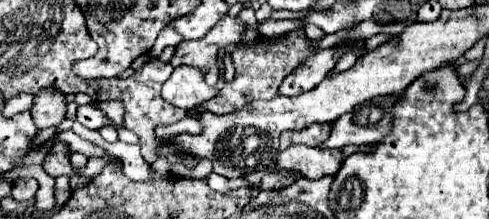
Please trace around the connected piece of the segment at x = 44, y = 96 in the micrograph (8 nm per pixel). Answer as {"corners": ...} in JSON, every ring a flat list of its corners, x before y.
{"corners":[[41,91,35,95,35,103,31,107,31,117,39,129,57,127,65,119,65,97,59,91]]}

